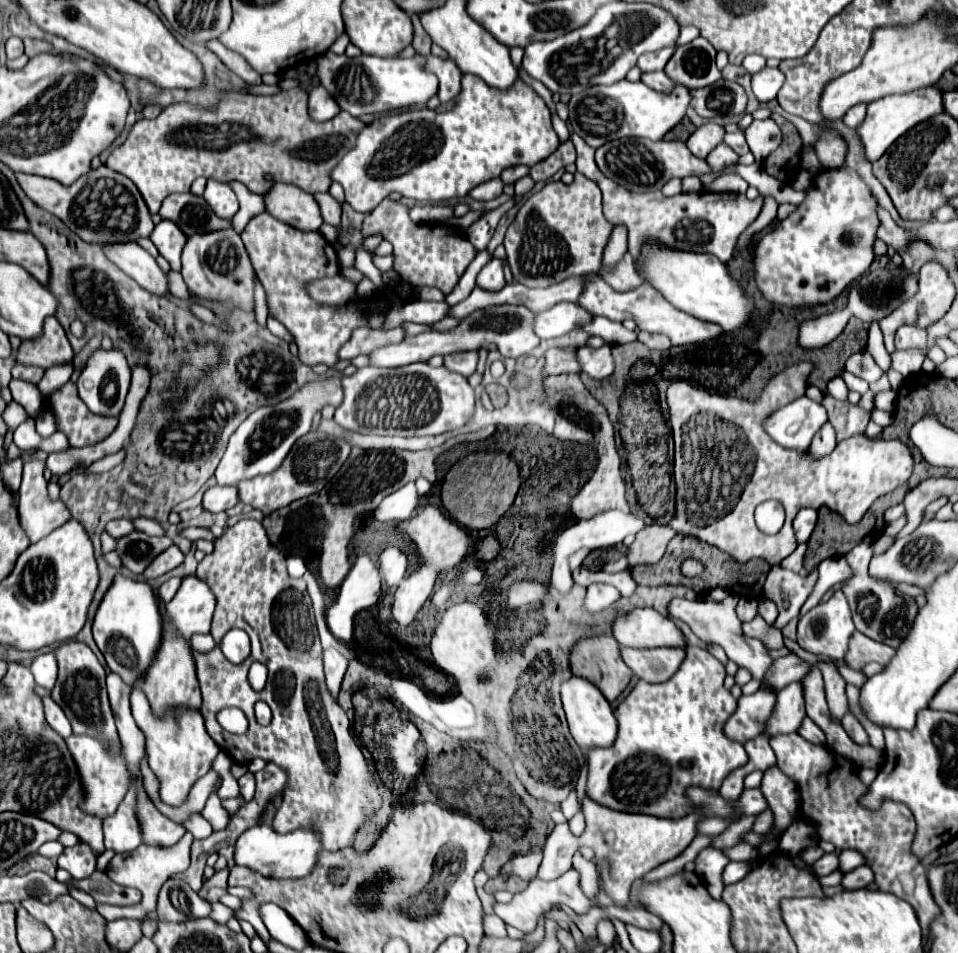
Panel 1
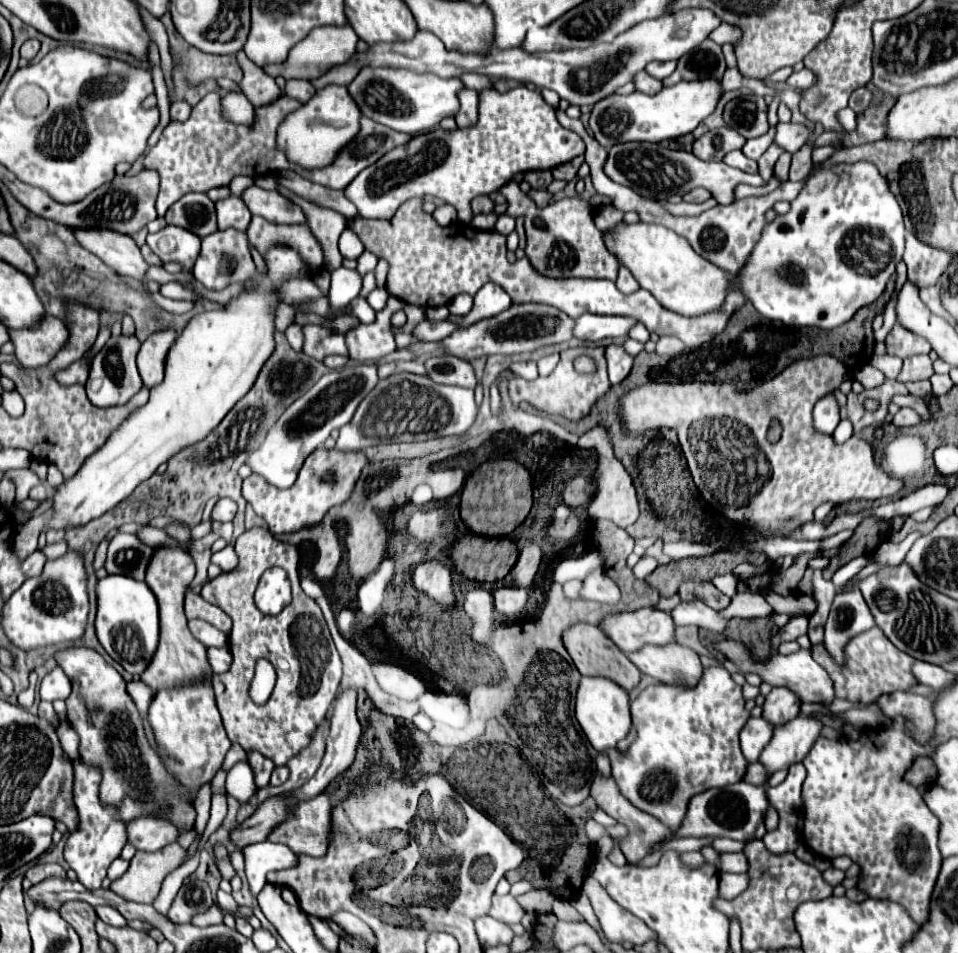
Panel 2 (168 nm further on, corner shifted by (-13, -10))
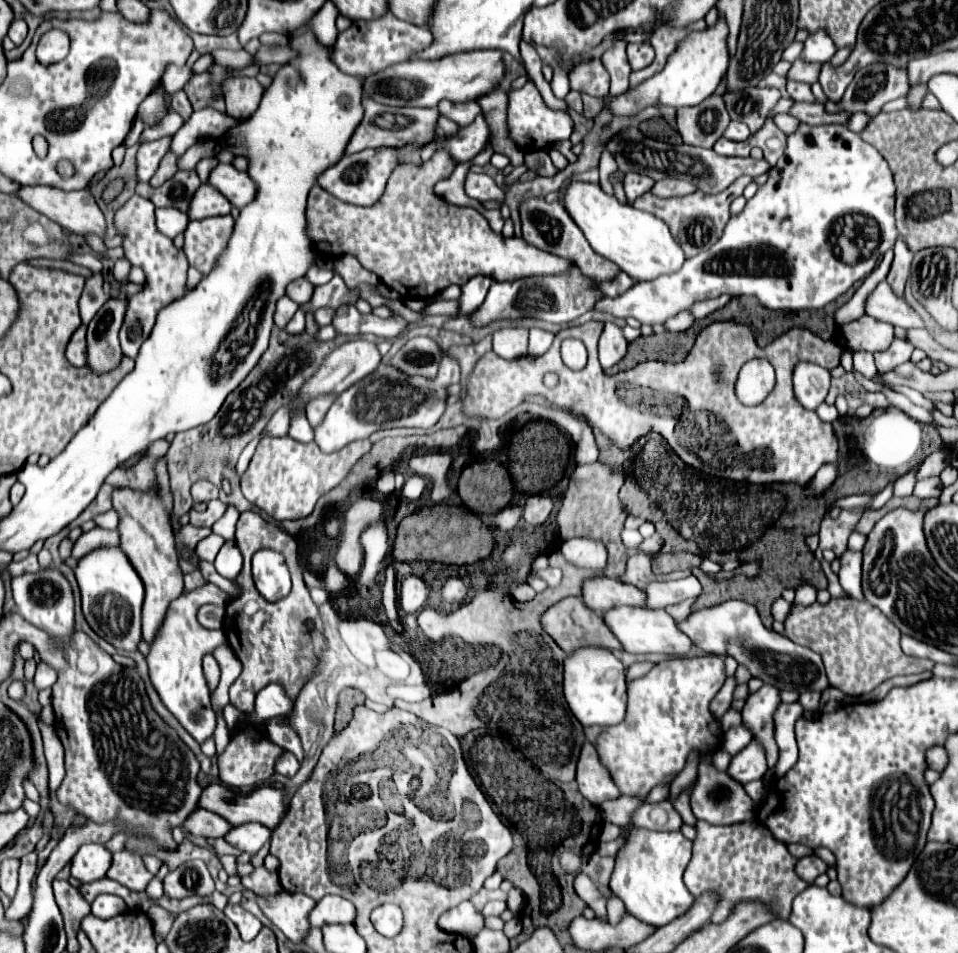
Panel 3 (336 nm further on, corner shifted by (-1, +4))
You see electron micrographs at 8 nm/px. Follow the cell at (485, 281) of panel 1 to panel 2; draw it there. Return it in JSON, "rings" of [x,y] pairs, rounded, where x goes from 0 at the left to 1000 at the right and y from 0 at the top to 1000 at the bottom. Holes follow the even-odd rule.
{"rings":[[[507,297],[497,310],[495,310],[495,322],[489,331],[484,333],[472,333],[472,337],[476,337],[482,343],[489,343],[493,339],[497,339],[499,335],[507,335],[507,333],[516,333],[524,326],[528,326],[534,320],[532,310],[528,310],[528,305],[524,301],[520,301],[520,297]]]}

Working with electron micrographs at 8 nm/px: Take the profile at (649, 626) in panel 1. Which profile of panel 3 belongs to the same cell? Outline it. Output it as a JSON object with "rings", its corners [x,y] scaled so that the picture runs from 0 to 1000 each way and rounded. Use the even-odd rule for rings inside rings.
{"rings":[[[618,605],[608,614],[608,629],[618,641],[630,645],[635,639],[645,635],[672,635],[674,624],[670,618],[647,608]]]}

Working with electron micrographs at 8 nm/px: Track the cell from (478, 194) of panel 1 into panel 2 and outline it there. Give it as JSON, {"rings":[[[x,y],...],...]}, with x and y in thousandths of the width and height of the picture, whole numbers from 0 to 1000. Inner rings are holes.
{"rings":[[[534,189],[522,198],[528,208],[528,224],[535,228],[549,228],[549,270],[555,280],[570,291],[576,293],[593,293],[593,291],[614,291],[614,293],[637,293],[641,295],[645,289],[645,272],[635,265],[630,257],[628,242],[622,238],[622,217],[616,209],[608,207],[589,207],[580,213],[574,213],[568,219],[562,219],[551,205],[544,200],[542,193]]]}

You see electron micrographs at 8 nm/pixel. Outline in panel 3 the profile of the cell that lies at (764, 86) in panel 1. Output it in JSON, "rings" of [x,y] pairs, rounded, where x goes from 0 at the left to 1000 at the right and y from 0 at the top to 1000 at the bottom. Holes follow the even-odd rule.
{"rings":[[[848,35],[839,43],[837,62],[852,64],[852,66],[862,66],[871,60],[873,54],[875,54],[875,49],[871,47],[871,43],[866,43],[866,39],[862,39],[862,35]]]}

